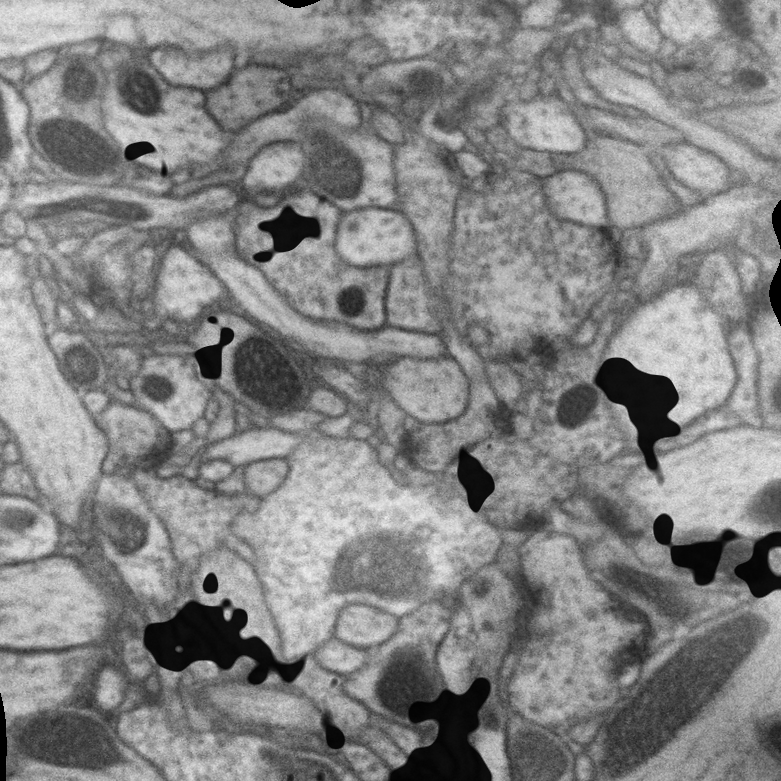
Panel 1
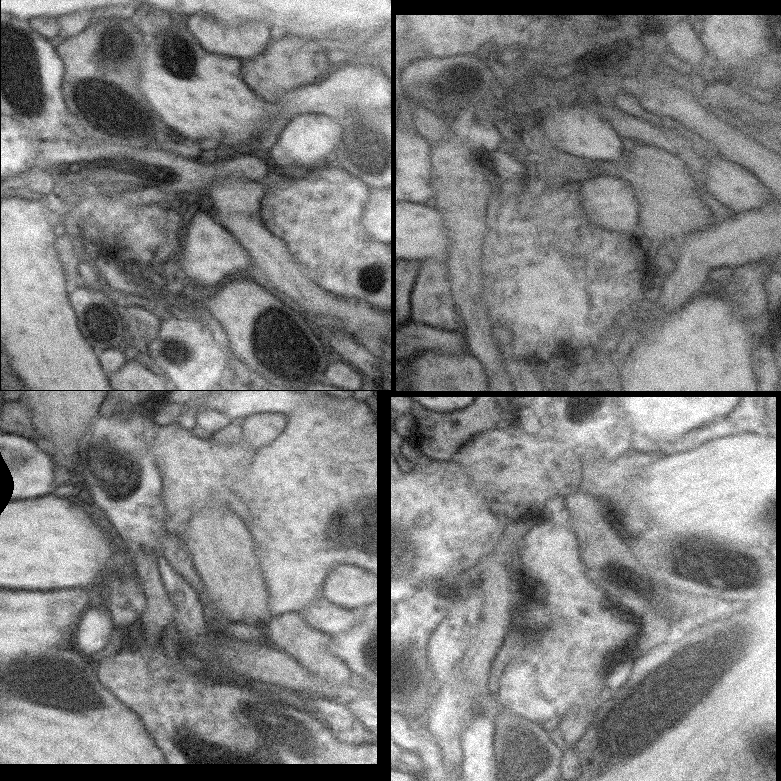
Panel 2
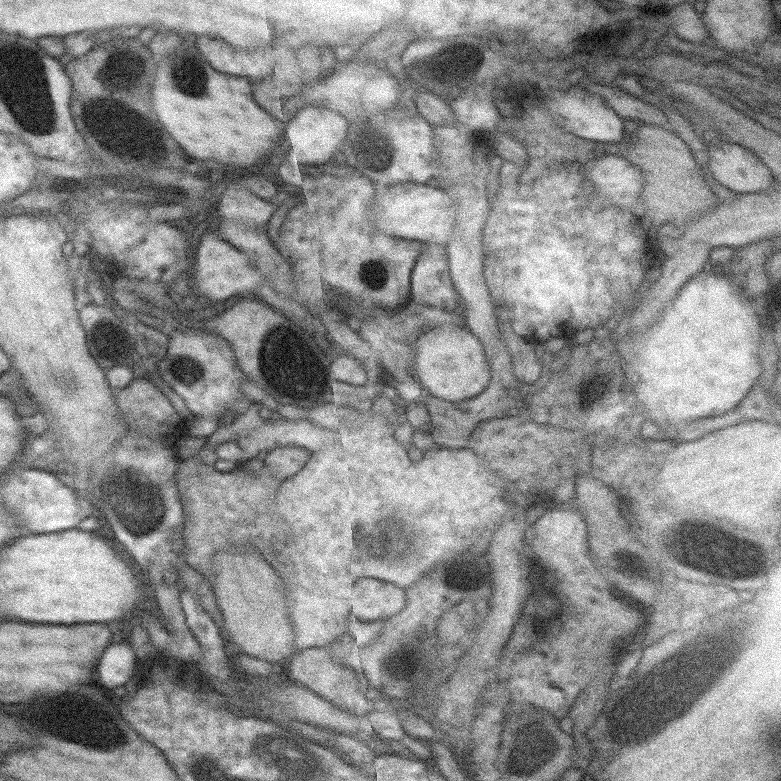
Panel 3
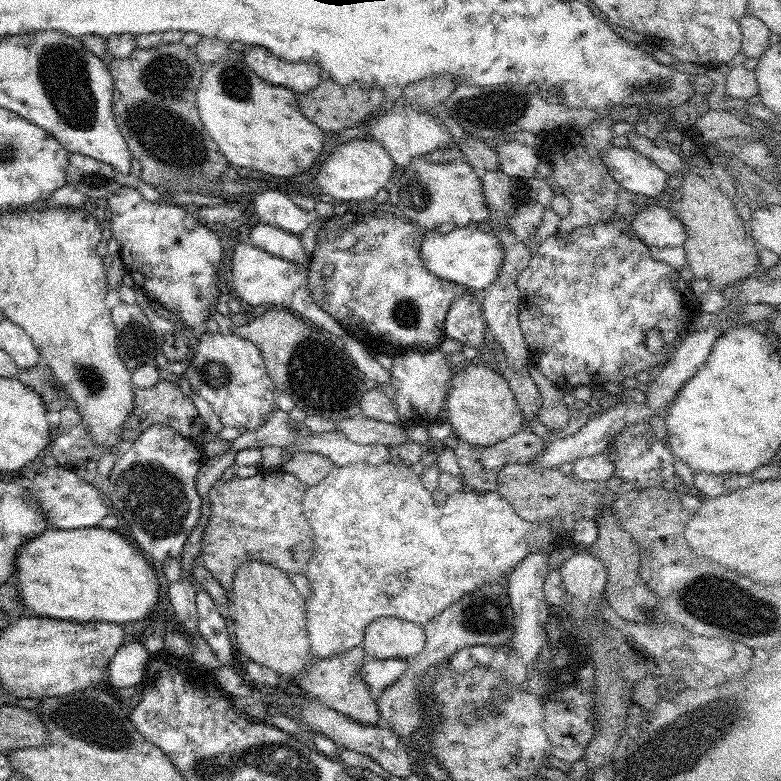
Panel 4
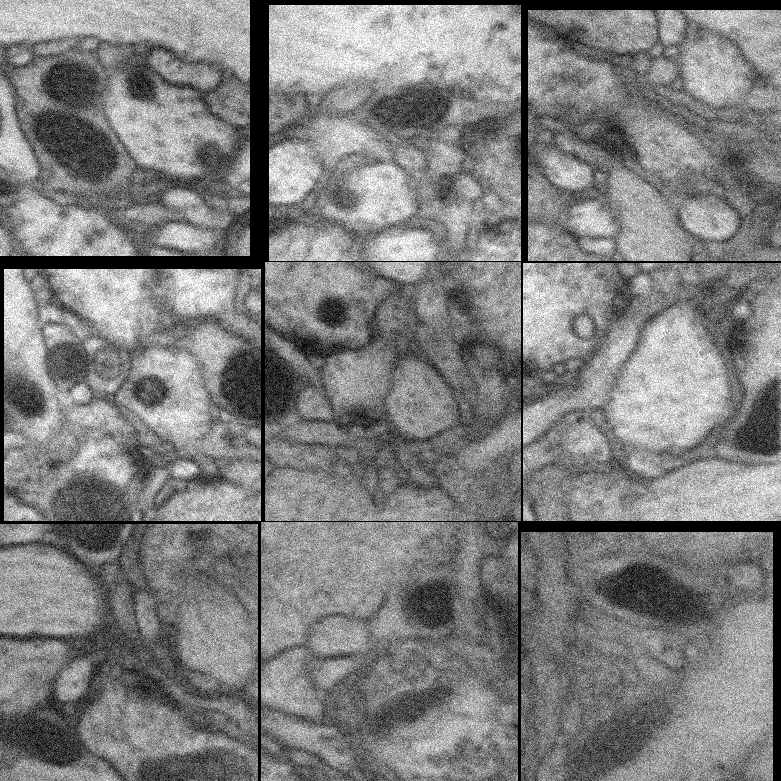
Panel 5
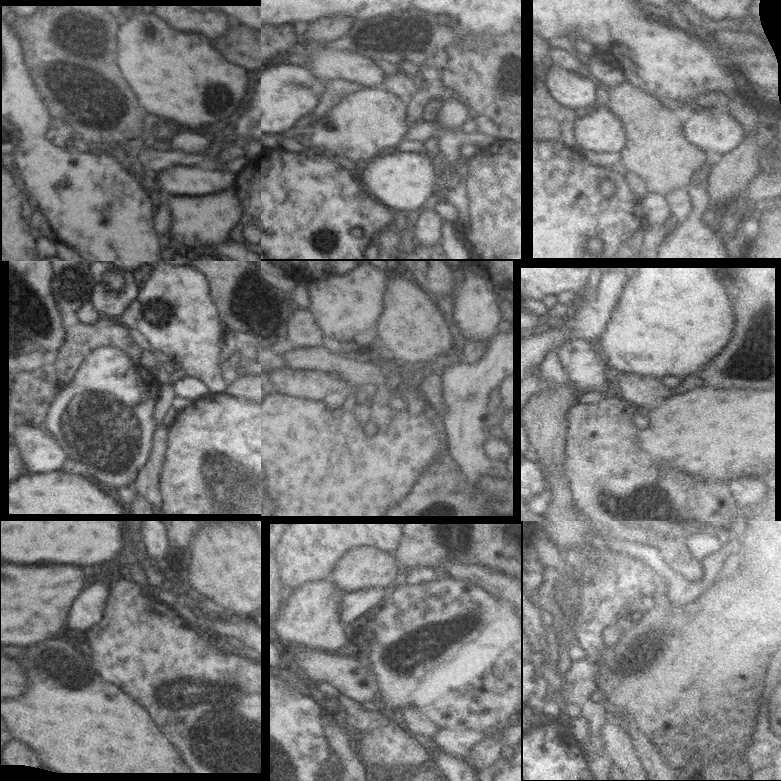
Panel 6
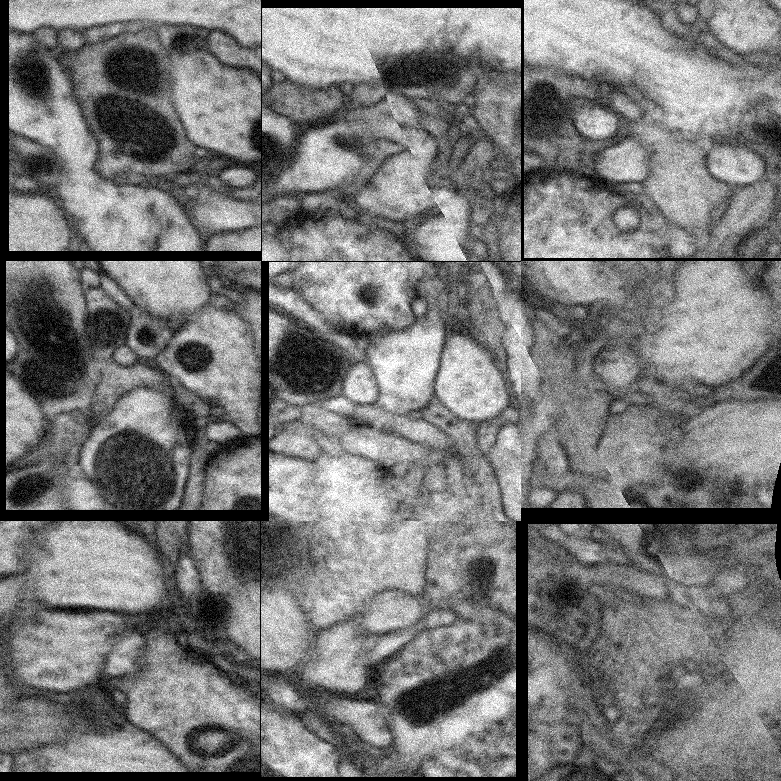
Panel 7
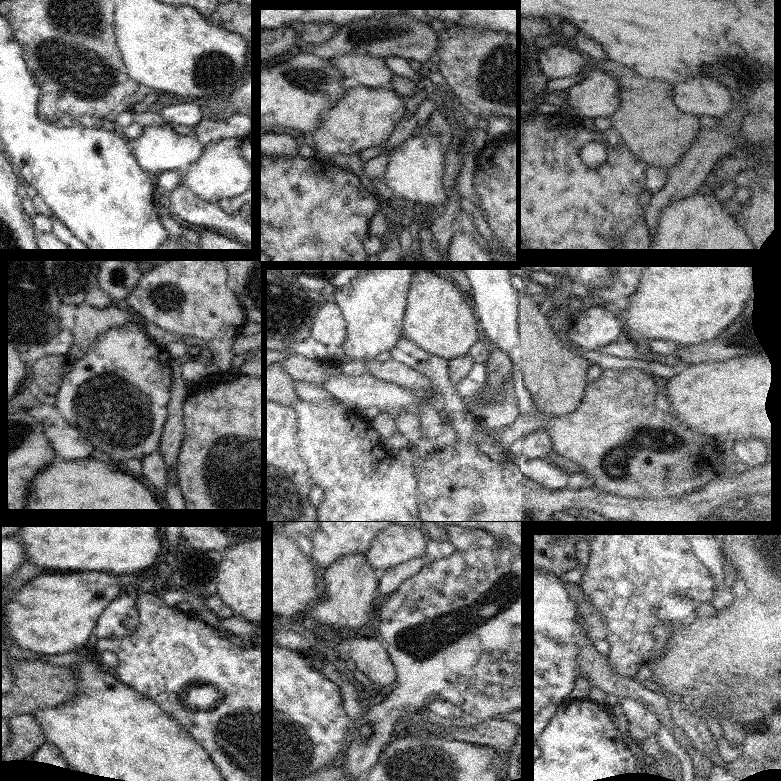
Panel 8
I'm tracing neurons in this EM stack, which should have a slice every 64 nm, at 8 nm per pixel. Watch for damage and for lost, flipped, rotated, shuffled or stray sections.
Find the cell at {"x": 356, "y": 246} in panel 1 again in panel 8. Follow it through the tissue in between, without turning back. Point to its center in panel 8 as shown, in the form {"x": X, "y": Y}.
{"x": 416, "y": 170}

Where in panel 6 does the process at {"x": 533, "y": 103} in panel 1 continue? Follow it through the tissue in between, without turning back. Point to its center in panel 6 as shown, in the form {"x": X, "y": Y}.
{"x": 568, "y": 88}

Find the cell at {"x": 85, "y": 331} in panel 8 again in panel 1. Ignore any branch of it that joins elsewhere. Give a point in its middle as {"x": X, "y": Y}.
{"x": 136, "y": 439}

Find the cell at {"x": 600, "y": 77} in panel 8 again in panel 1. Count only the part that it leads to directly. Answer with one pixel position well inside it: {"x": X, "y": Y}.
{"x": 574, "y": 198}

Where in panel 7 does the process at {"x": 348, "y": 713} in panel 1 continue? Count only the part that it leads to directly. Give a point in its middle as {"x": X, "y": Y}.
{"x": 338, "y": 660}

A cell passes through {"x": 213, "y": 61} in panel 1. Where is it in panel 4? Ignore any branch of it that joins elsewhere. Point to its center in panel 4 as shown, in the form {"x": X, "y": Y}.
{"x": 302, "y": 77}

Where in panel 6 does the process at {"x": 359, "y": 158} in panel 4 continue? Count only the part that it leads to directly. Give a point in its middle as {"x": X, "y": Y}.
{"x": 283, "y": 94}

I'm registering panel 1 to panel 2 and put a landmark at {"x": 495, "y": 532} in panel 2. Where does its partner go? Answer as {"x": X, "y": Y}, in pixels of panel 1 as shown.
{"x": 495, "y": 540}

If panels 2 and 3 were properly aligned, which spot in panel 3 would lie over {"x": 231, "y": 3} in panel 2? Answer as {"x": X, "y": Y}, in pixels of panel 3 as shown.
{"x": 239, "y": 22}

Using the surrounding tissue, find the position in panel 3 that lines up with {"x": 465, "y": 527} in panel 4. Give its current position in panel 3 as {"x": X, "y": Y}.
{"x": 442, "y": 485}

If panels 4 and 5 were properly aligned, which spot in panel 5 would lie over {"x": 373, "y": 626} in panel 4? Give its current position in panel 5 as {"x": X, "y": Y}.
{"x": 313, "y": 625}

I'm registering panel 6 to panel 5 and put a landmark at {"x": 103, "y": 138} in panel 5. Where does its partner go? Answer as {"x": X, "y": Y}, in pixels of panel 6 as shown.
{"x": 112, "y": 85}

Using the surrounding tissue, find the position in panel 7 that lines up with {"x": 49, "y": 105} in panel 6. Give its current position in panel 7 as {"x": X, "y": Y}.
{"x": 99, "y": 137}

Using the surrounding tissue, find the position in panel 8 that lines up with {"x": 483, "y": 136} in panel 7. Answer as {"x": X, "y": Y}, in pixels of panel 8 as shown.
{"x": 449, "y": 92}

